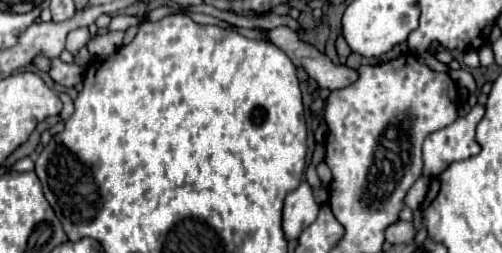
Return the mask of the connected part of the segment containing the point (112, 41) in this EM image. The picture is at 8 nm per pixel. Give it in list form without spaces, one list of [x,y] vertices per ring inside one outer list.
[[[107,32],[107,34],[103,34],[103,36],[91,38],[89,44],[87,44],[87,48],[89,48],[89,52],[95,54],[95,56],[105,56],[105,54],[115,52],[115,50],[121,46],[123,36],[125,36],[125,32]]]

